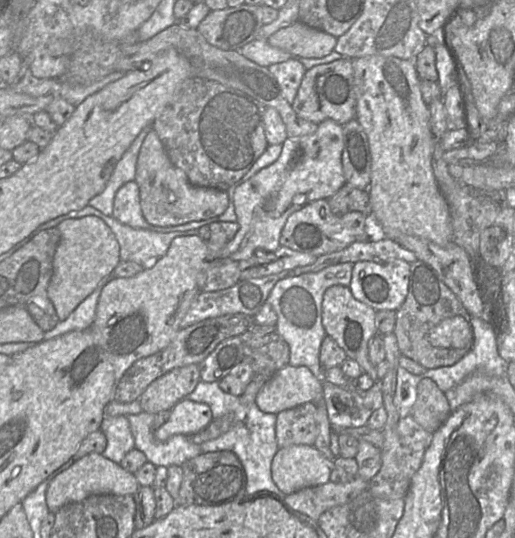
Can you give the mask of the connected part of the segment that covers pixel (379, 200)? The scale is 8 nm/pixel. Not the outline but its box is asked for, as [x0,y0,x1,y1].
[351,55,453,246]

